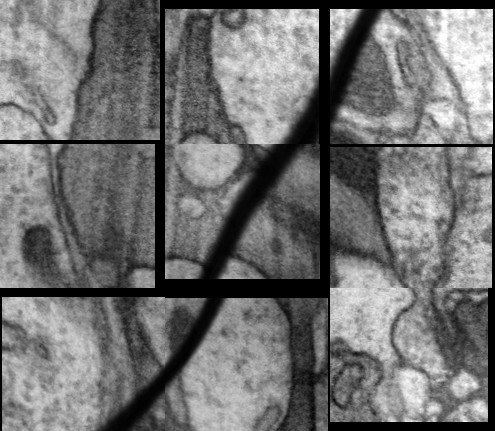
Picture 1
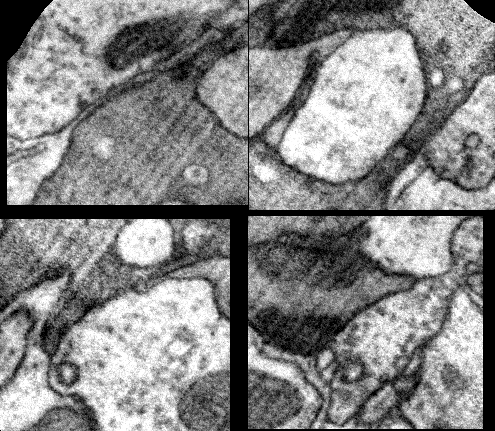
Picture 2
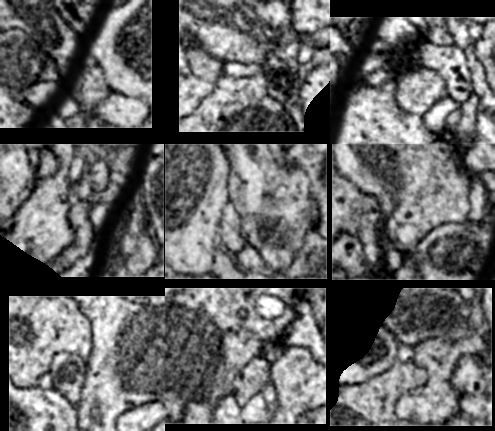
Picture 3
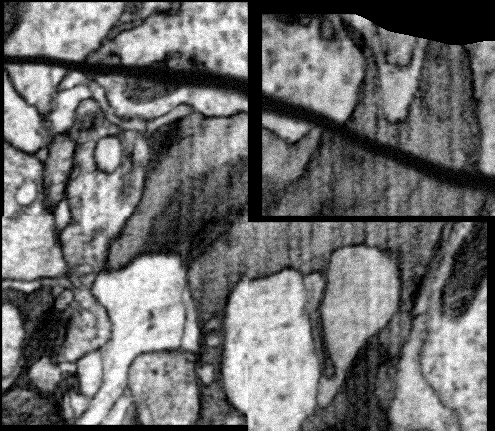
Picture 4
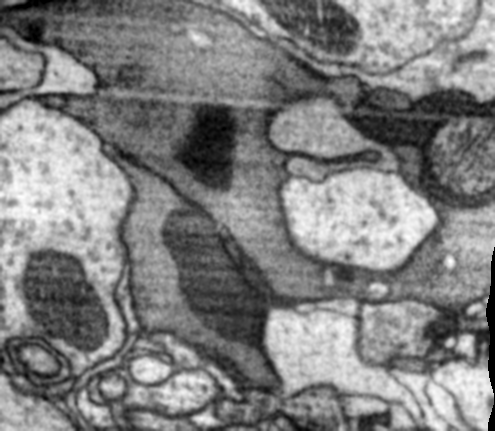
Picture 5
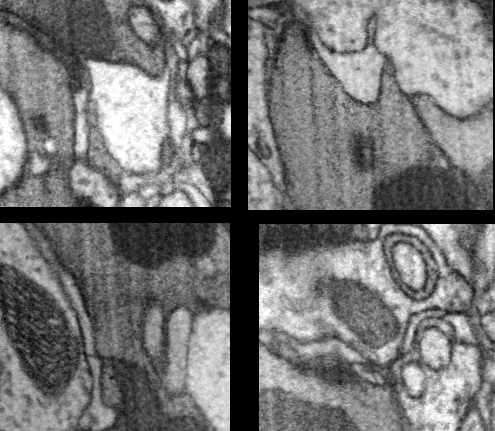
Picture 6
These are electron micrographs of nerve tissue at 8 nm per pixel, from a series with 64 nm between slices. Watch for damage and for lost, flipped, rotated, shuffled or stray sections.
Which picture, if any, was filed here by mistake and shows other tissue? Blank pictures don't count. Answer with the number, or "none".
3

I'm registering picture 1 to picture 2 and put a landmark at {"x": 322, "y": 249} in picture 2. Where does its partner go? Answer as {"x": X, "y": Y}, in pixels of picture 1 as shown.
{"x": 301, "y": 224}

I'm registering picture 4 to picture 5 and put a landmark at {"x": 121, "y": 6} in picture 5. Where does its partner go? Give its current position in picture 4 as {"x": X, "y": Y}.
{"x": 471, "y": 145}

